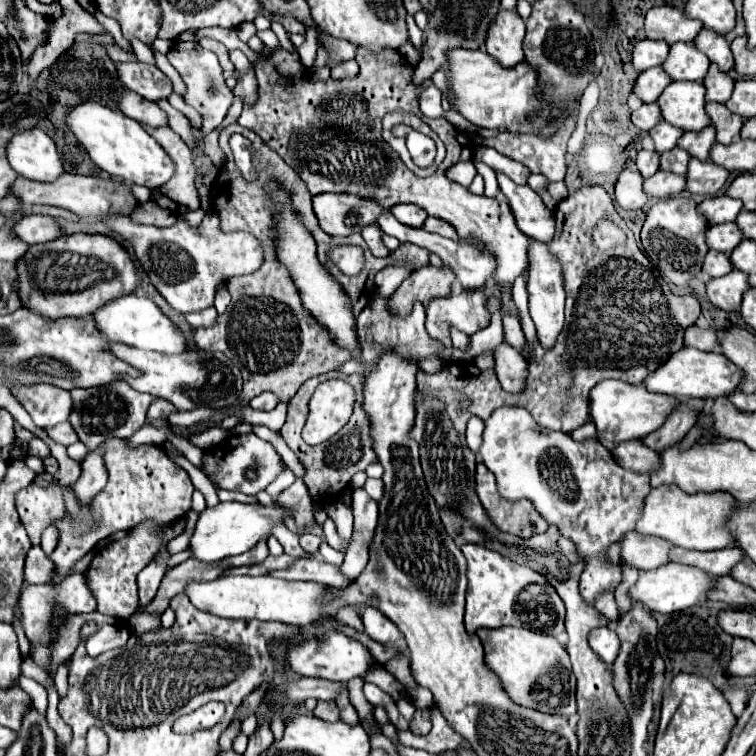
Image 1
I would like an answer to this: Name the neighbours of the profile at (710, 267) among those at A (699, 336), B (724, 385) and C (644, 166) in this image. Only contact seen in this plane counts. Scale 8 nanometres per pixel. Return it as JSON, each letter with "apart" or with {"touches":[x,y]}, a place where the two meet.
{"A":"apart","B":"apart","C":"apart"}

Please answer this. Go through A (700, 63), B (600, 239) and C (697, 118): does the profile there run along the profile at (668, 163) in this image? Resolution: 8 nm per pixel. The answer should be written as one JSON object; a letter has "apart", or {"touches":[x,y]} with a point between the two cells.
{"A":"apart","B":"apart","C":"apart"}

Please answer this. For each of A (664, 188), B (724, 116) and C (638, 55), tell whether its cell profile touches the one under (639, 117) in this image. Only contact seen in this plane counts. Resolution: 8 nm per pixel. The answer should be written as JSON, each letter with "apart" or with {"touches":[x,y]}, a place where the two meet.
{"A":"apart","B":"apart","C":"apart"}

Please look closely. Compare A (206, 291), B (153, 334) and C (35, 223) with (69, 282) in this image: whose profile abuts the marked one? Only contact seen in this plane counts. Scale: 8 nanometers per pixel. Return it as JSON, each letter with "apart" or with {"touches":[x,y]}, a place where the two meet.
{"A":{"touches":[130,251]},"B":{"touches":[110,300]},"C":{"touches":[47,241]}}

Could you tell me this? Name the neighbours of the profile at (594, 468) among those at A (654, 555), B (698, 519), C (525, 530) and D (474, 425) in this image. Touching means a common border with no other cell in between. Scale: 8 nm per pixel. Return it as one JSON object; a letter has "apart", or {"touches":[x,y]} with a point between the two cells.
{"A":{"touches":[625,533]},"B":{"touches":[642,508]},"C":{"touches":[511,499]},"D":{"touches":[481,437]}}

